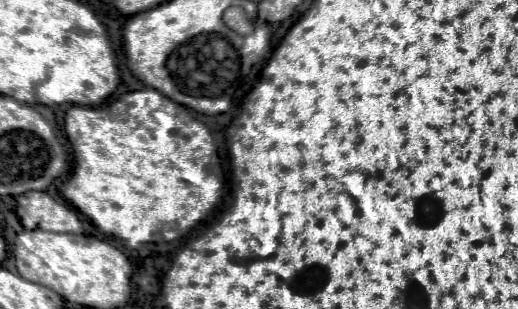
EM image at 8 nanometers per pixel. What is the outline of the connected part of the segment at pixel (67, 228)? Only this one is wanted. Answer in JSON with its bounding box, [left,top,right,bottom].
[16,191,82,233]

